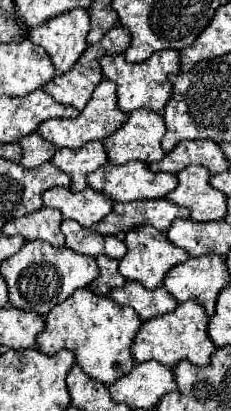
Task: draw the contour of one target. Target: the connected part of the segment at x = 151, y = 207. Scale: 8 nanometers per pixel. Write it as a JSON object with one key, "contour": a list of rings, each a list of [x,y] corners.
{"contour":[[[135,200],[125,204],[115,204],[111,214],[107,214],[101,222],[97,222],[95,230],[103,236],[127,232],[131,228],[151,224],[153,228],[165,232],[175,218],[187,218],[189,210],[177,204],[159,200]]]}

